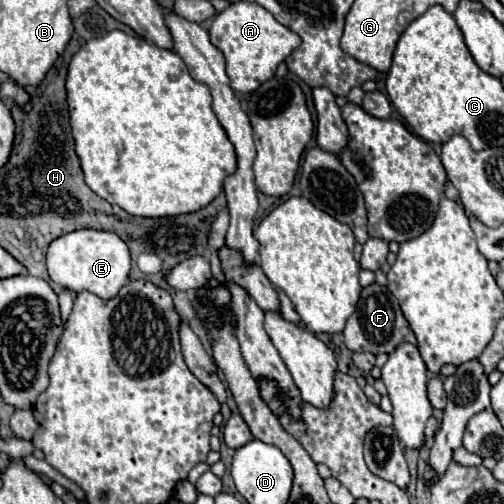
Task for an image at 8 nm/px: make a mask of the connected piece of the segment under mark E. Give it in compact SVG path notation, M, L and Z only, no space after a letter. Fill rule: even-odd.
M75 230L55 238L47 250L49 278L71 292L93 292L103 300L113 298L129 278L131 256L125 242L109 230Z

